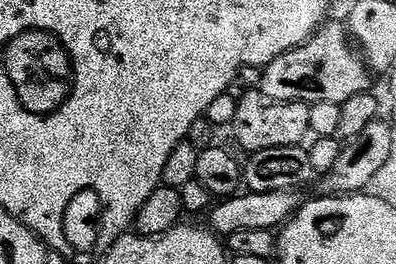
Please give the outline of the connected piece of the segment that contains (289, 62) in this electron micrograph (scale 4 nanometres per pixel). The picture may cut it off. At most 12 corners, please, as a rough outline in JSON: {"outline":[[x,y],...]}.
{"outline":[[327,20],[262,69],[273,101],[343,105],[371,88],[347,26]]}

